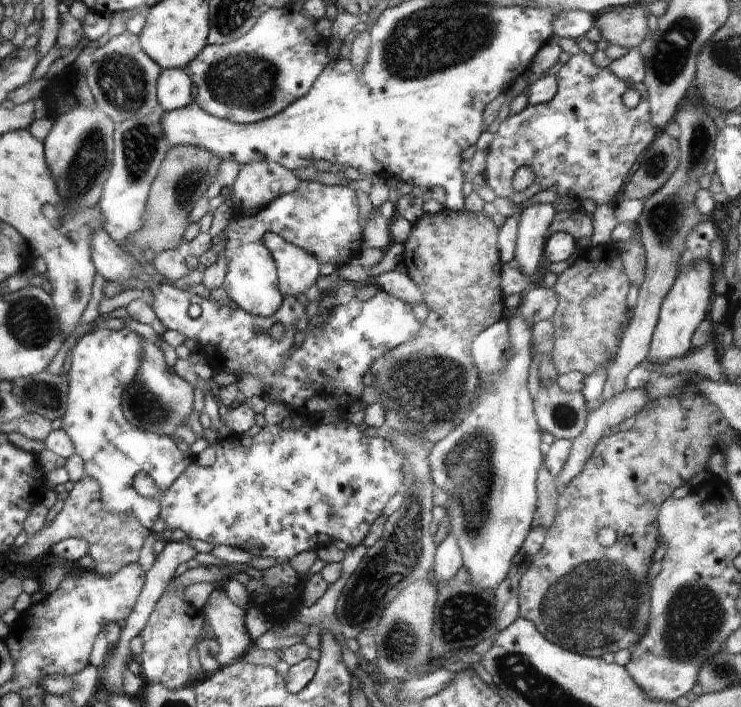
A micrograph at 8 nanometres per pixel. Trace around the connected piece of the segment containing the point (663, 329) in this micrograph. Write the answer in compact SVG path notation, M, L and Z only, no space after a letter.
M698 260L688 266L682 274L677 274L670 292L662 301L659 319L653 332L650 350L646 360L650 362L668 362L670 358L684 356L690 352L692 337L698 325L708 316L714 297L714 265L709 260Z

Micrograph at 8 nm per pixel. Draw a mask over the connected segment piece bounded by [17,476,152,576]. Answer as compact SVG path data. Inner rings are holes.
M88 476L76 481L74 488L65 499L62 510L55 517L51 522L46 521L32 538L26 539L23 548L18 549L17 562L29 562L38 554L50 552L58 541L70 537L79 538L88 544L88 556L93 560L93 571L100 576L114 576L124 566L138 563L140 548L144 546L146 537L152 533L152 530L144 528L132 513L114 513L104 510L100 502L100 488L96 480Z

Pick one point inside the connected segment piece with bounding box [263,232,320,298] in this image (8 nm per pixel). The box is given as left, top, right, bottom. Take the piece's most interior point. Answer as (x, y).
(297, 270)

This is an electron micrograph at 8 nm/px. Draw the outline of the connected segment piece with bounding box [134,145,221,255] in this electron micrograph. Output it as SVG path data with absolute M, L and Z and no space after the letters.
M180 145L167 150L156 178L150 186L150 196L148 196L148 202L146 202L146 226L134 234L138 246L142 246L144 250L150 248L155 255L163 250L176 248L190 224L188 218L196 200L198 200L199 195L204 195L212 184L216 172L218 172L220 161L221 159L218 156L214 156L212 152L208 152L204 148L198 148L198 146Z

